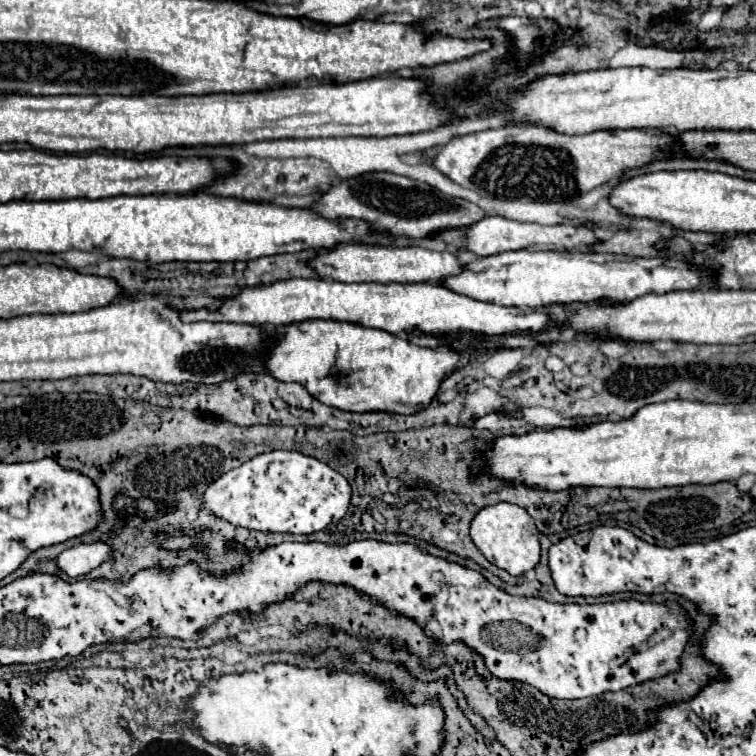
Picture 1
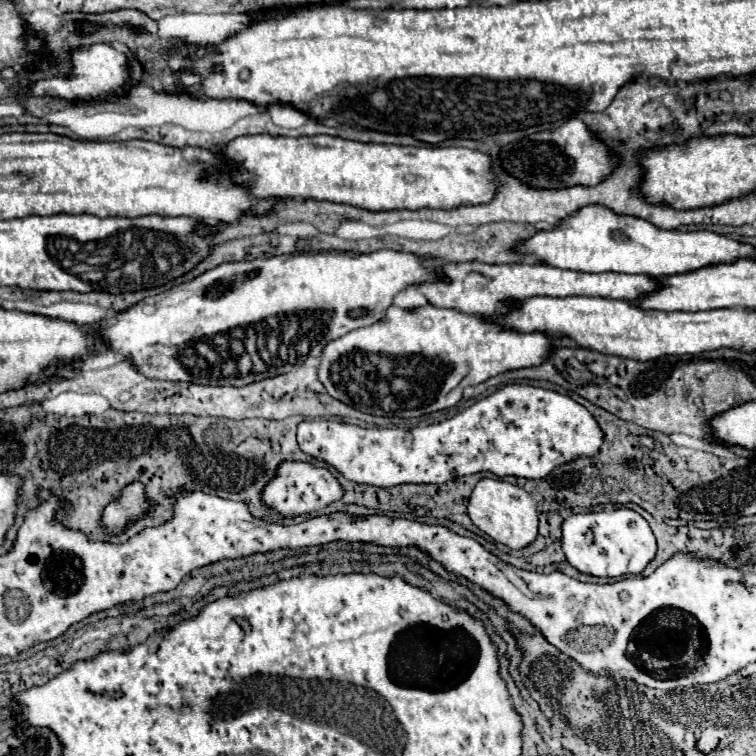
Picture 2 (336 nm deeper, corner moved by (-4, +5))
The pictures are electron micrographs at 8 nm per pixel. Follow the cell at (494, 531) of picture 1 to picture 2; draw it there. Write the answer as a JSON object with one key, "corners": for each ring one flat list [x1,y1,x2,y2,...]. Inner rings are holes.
{"corners":[[482,478,468,502,468,516,482,532,486,532,492,540,512,548,520,550,532,544,538,536,538,510,532,496,514,484,500,482,494,478]]}

